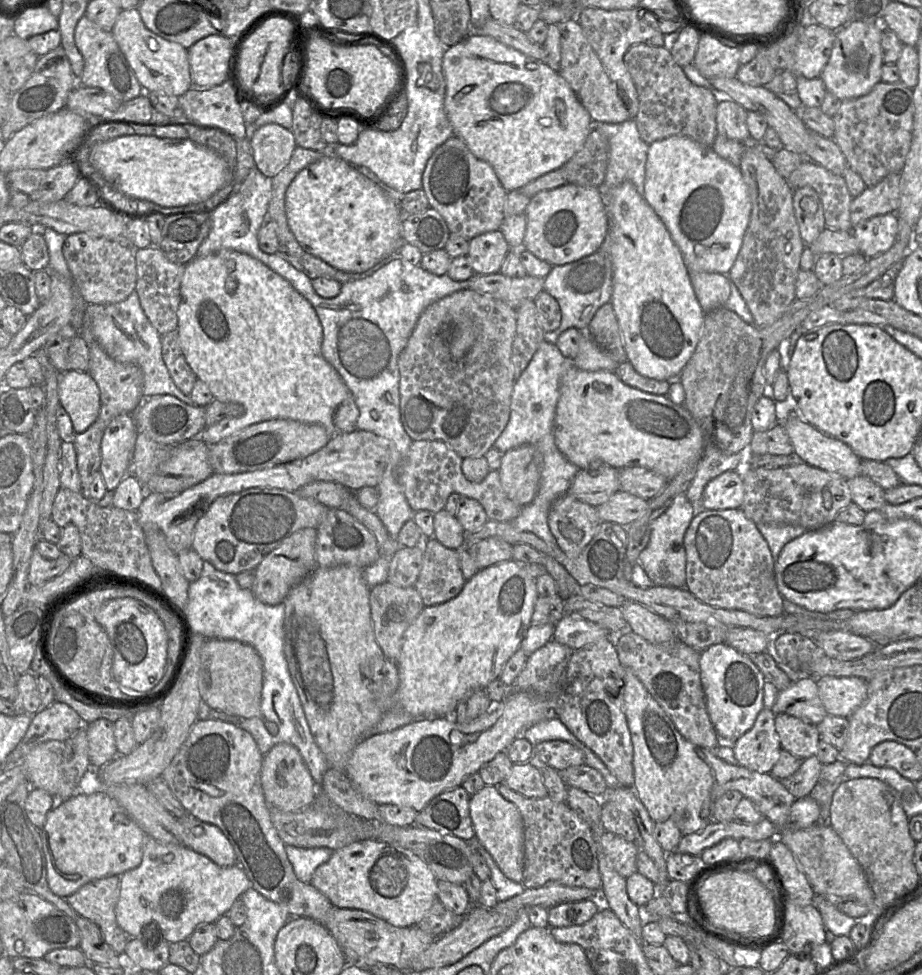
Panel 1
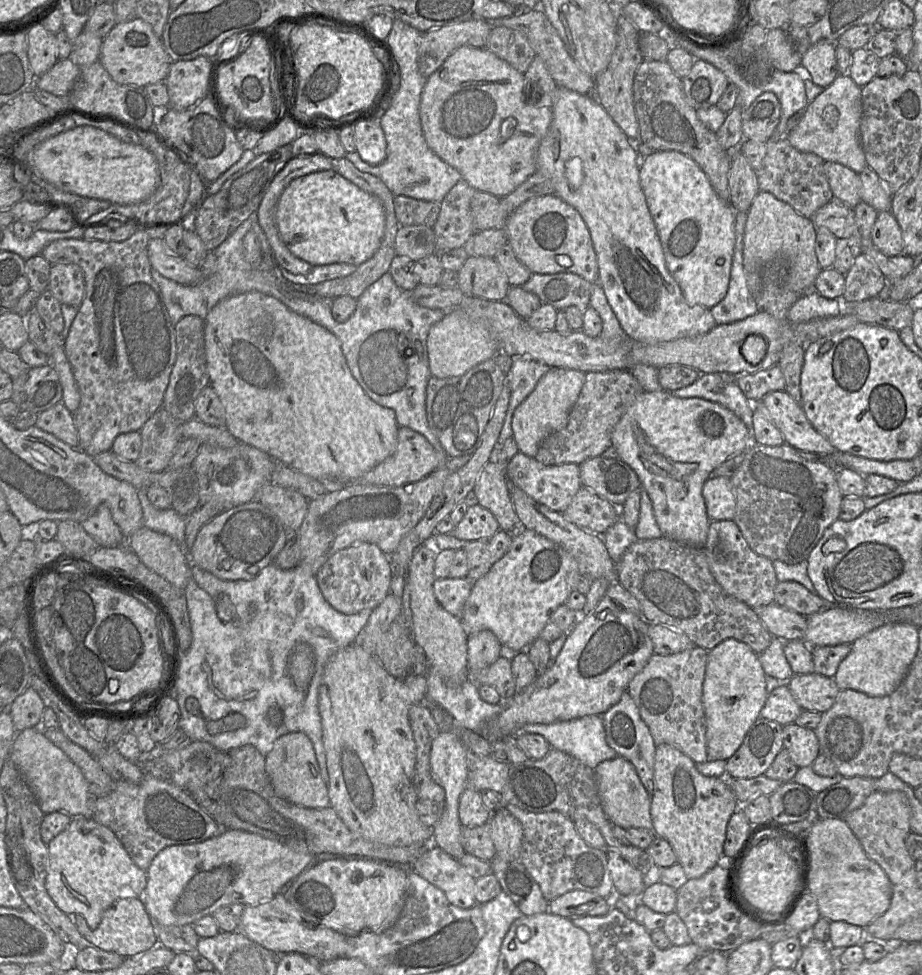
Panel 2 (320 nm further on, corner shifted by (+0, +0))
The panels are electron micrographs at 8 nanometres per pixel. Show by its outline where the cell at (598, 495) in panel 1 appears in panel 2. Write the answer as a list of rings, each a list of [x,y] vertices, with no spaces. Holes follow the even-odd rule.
[[[520,451],[510,460],[506,461],[505,474],[510,482],[537,503],[561,514],[568,508],[574,496],[582,488],[578,464],[570,463],[546,466]]]

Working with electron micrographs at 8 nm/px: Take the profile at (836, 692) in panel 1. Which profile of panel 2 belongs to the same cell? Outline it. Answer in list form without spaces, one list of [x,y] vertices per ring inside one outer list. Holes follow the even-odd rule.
[[[817,673],[793,675],[786,682],[802,710],[824,713],[835,703],[840,689],[833,678]]]

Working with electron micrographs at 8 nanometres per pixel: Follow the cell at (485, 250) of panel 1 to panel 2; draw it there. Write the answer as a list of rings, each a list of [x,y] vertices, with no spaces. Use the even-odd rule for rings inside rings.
[[[468,256],[458,274],[458,288],[466,296],[506,301],[511,285],[494,258]]]

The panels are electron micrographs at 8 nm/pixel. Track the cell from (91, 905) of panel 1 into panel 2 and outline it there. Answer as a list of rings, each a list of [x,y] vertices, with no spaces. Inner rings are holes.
[[[141,896],[119,898],[104,912],[96,929],[90,928],[87,920],[81,914],[70,914],[69,916],[90,945],[105,951],[115,952],[123,957],[151,950],[159,944],[156,931],[157,924],[150,918]]]

